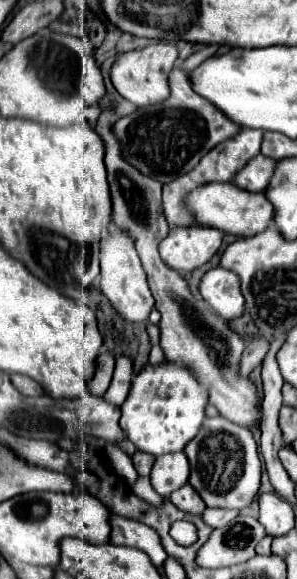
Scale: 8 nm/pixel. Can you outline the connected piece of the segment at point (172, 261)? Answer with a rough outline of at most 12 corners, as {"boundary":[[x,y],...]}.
{"boundary":[[177,226],[159,244],[169,268],[193,272],[209,262],[223,232]]}

